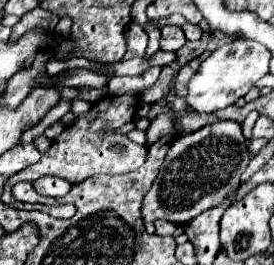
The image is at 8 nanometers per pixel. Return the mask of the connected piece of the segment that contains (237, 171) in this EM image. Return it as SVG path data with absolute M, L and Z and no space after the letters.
M218 121L190 135L178 135L166 153L156 181L144 195L144 223L154 223L158 219L178 225L188 223L202 211L214 207L214 203L220 203L230 187L238 187L248 161L248 143L236 121Z

